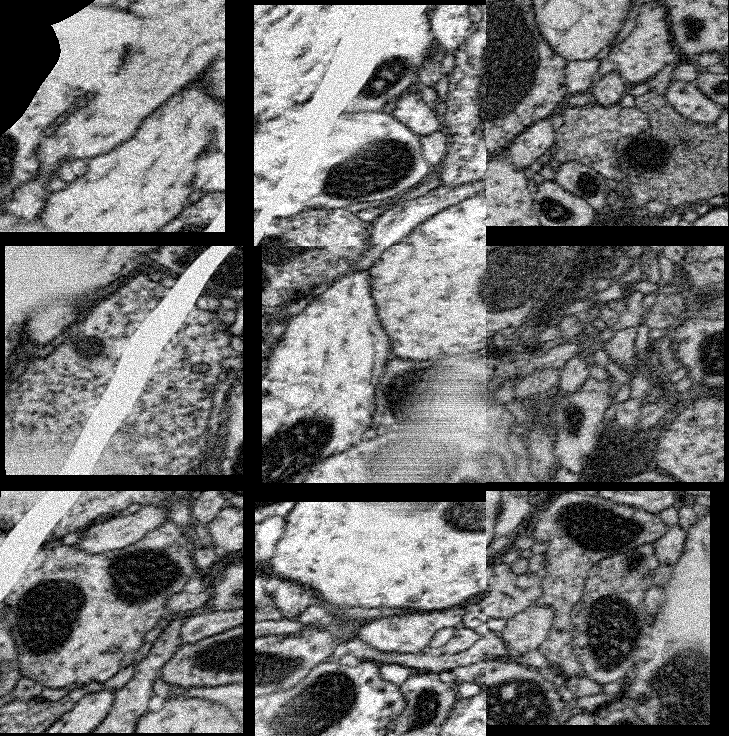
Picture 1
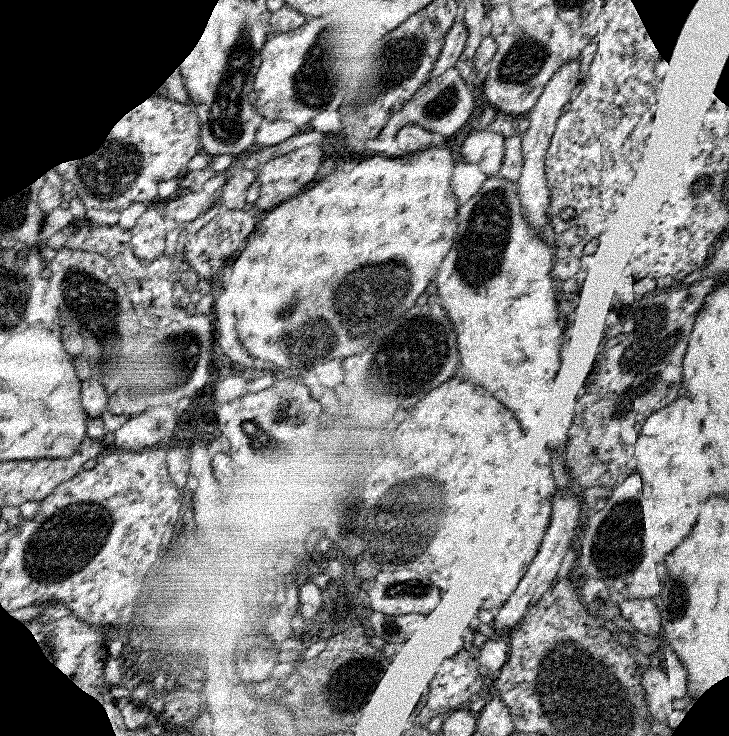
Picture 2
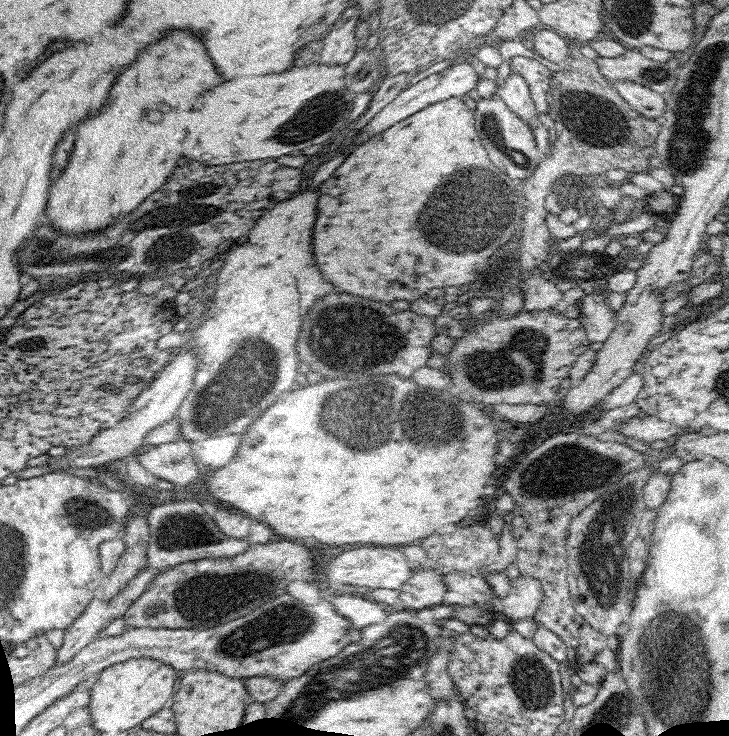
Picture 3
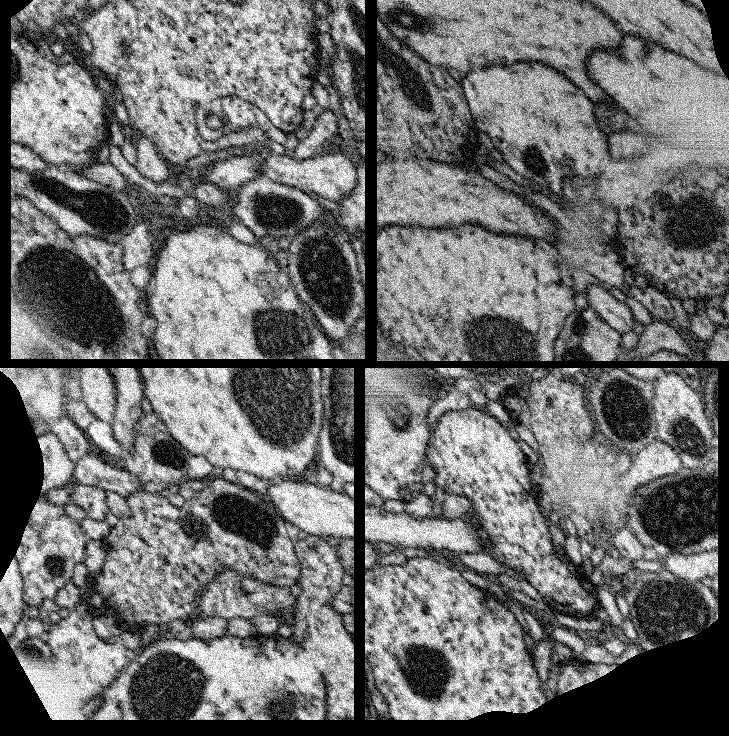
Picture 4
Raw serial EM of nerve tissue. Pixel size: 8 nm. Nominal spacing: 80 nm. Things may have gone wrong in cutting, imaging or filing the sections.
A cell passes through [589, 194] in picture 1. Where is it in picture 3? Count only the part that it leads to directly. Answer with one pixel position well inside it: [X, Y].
[517, 94]

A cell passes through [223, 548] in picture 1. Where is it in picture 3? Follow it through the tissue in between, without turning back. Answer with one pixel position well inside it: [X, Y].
[172, 463]

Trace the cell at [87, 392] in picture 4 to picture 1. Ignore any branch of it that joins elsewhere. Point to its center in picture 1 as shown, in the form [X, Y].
[412, 633]

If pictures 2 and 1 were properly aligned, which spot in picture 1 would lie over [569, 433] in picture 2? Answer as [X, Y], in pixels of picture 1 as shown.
[350, 260]

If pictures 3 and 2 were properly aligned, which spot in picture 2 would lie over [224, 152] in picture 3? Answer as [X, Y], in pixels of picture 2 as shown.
[658, 435]

